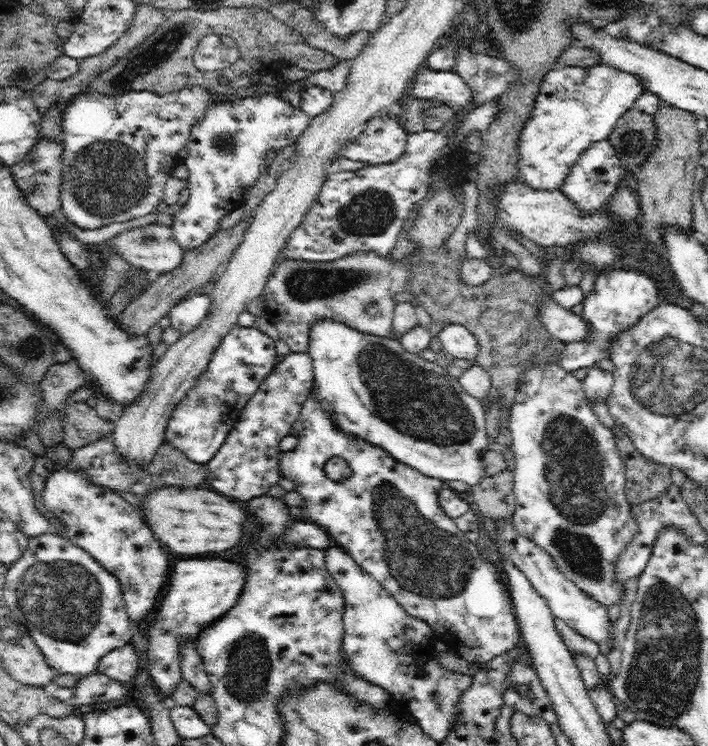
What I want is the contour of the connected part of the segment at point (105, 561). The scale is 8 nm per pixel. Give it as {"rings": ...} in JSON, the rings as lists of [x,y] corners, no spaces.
{"rings":[[[78,469],[50,472],[42,500],[64,525],[67,538],[76,547],[86,550],[119,581],[129,618],[137,624],[144,620],[150,622],[169,582],[172,567],[161,541],[142,519],[138,508],[111,488],[94,484]]]}

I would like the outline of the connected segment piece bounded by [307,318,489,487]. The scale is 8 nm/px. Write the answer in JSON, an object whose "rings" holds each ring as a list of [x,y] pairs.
{"rings":[[[320,318],[318,322],[312,324],[312,328],[308,330],[309,348],[308,354],[312,357],[313,366],[313,389],[314,394],[319,398],[325,412],[332,419],[335,426],[338,426],[348,436],[353,438],[361,438],[365,442],[369,442],[374,446],[383,448],[390,456],[396,460],[408,464],[426,476],[440,479],[443,482],[449,480],[463,480],[470,487],[476,486],[482,478],[484,478],[484,453],[488,449],[488,431],[485,425],[485,410],[480,400],[470,396],[459,383],[459,379],[450,376],[446,369],[442,368],[436,360],[431,362],[420,357],[419,354],[408,352],[399,340],[392,337],[373,336],[368,333],[360,332],[354,328],[350,328],[337,320],[328,320]]]}

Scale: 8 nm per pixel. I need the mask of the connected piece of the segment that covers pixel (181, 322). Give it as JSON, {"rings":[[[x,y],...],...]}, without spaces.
{"rings":[[[188,294],[170,309],[171,327],[181,335],[188,334],[206,318],[210,308],[212,299],[209,294]]]}

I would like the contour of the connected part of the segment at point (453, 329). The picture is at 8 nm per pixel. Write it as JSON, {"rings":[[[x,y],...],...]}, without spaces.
{"rings":[[[449,324],[438,328],[436,332],[442,342],[442,350],[456,358],[476,360],[478,341],[465,326]]]}

